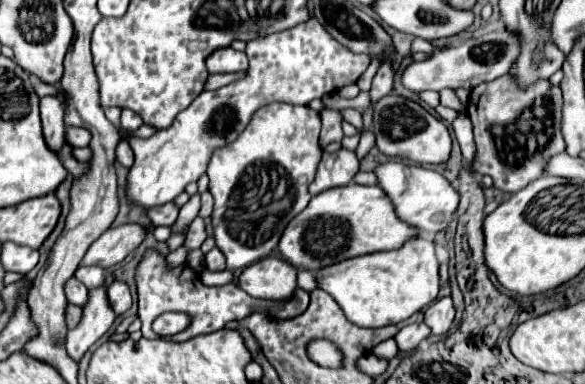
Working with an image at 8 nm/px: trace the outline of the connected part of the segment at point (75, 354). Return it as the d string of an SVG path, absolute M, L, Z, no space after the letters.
M108 273L106 285L102 289L90 291L90 301L86 303L82 325L78 329L70 329L66 335L66 351L78 363L82 355L94 345L114 323L116 315L106 301L106 287L112 283L112 275Z

